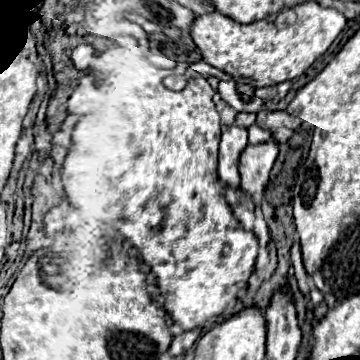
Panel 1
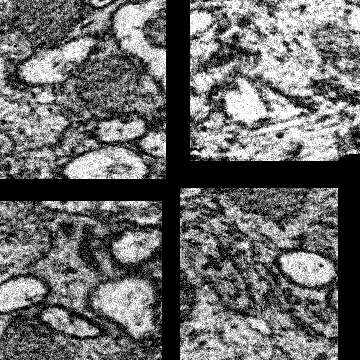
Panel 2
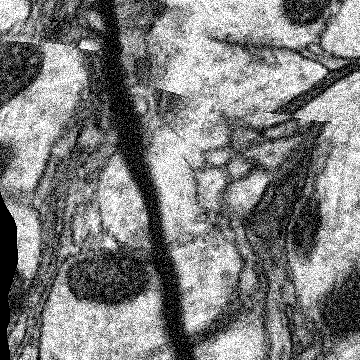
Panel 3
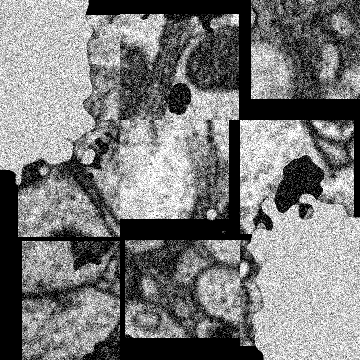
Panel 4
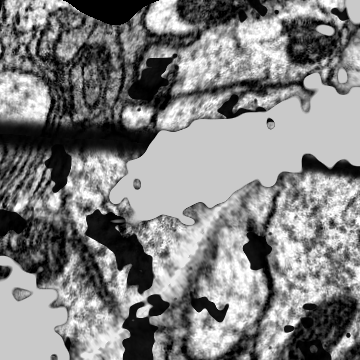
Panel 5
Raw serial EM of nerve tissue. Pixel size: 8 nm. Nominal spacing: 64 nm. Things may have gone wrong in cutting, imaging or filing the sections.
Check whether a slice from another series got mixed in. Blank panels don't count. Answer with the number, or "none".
2

